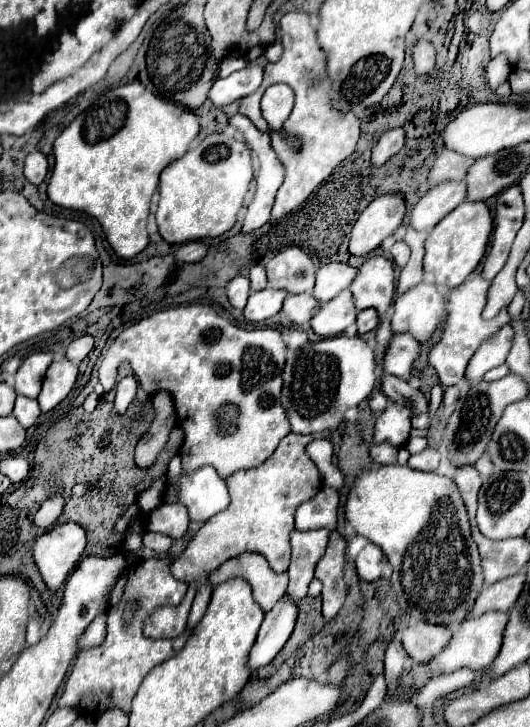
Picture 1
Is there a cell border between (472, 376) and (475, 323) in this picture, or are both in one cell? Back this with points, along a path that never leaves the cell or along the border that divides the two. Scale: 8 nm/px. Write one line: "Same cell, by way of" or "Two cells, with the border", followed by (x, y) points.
Two cells, with the border (464, 377), (467, 366), (475, 355), (477, 348), (487, 338), (495, 334), (497, 330), (510, 323)

